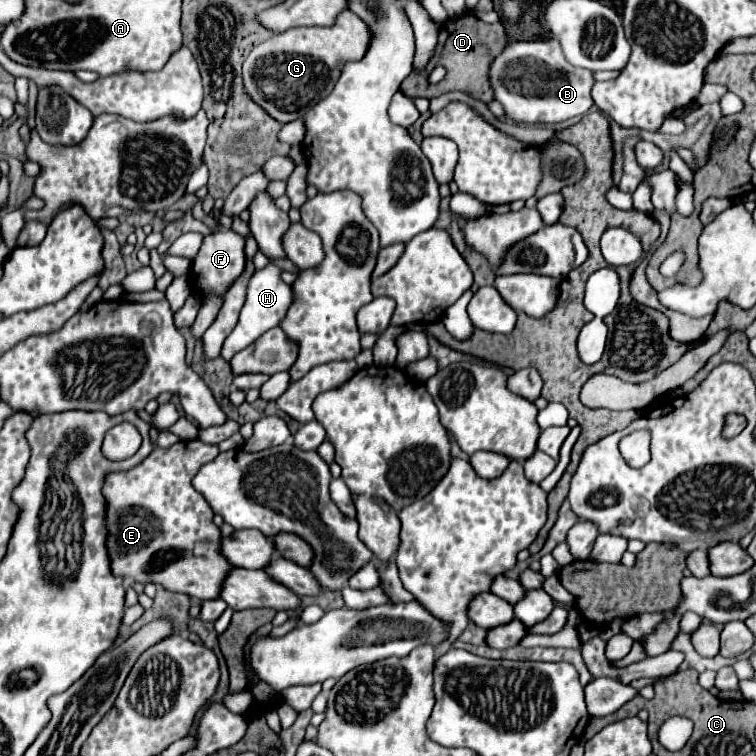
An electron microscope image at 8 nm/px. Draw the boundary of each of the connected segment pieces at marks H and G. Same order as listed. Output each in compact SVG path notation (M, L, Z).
M269 263L265 269L255 271L253 277L247 283L247 297L245 297L245 305L241 309L239 315L239 323L235 325L235 329L229 333L227 341L223 343L223 351L221 357L225 361L231 361L231 357L239 351L243 351L245 347L249 347L257 337L261 337L265 331L273 329L279 325L279 321L285 317L289 305L293 303L293 295L291 295L291 285L281 281L281 269L275 267L273 263Z
M341 11L329 27L295 27L255 45L243 61L243 87L253 103L279 123L301 119L305 109L327 97L341 75L341 65L357 61L369 45L367 25L351 11Z

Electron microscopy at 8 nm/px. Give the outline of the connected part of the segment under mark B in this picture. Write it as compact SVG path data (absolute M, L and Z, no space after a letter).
M555 39L511 41L489 65L489 85L495 101L505 109L505 117L517 123L561 123L575 115L585 115L593 105L593 73L571 67L561 57Z

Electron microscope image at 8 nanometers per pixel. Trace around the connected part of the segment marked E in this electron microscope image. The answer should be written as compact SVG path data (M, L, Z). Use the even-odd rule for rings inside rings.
M199 439L177 441L167 449L155 445L141 465L105 477L105 545L115 577L131 577L143 585L155 583L201 601L217 599L221 577L231 565L219 553L221 533L213 523L213 511L191 485L197 471L217 455L217 445Z

